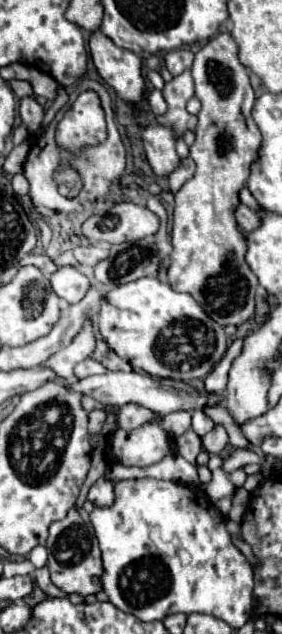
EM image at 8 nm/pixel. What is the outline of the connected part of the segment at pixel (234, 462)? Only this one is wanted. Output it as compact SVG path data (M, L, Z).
M237 449L237 451L223 463L223 471L225 471L225 473L233 473L235 469L243 468L247 463L263 463L263 457L257 455L257 451L253 451L253 449Z

